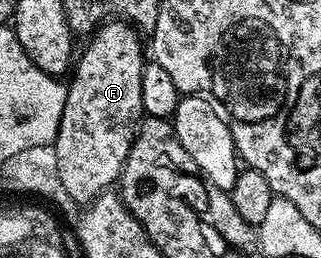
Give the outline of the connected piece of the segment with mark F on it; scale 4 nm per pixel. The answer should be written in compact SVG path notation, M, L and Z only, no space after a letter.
M108 20L90 35L83 55L78 55L73 66L75 79L67 86L65 112L53 147L56 150L57 168L64 191L72 203L86 204L100 194L110 191L119 181L125 160L135 142L137 127L144 117L141 104L141 72L145 65L145 46L139 43L140 31L126 20Z

